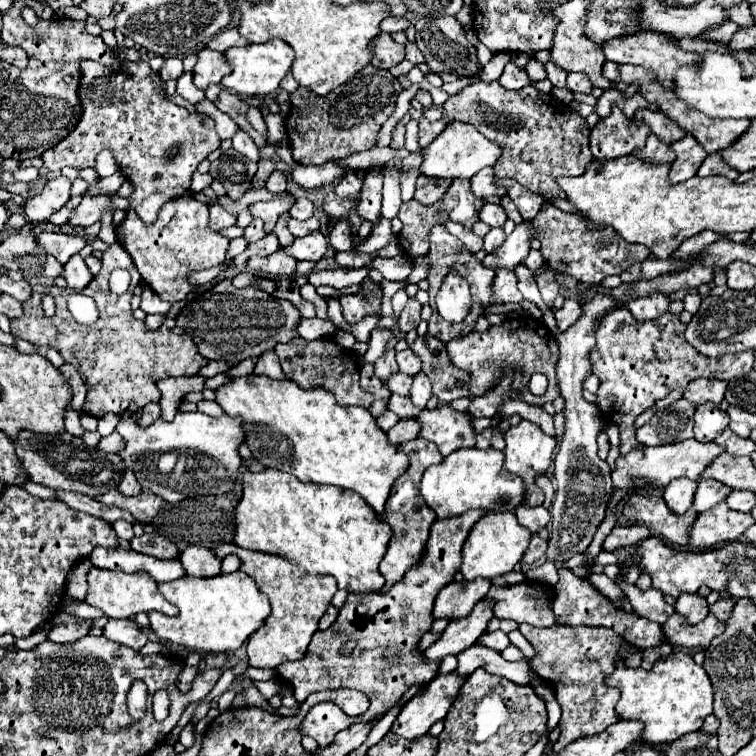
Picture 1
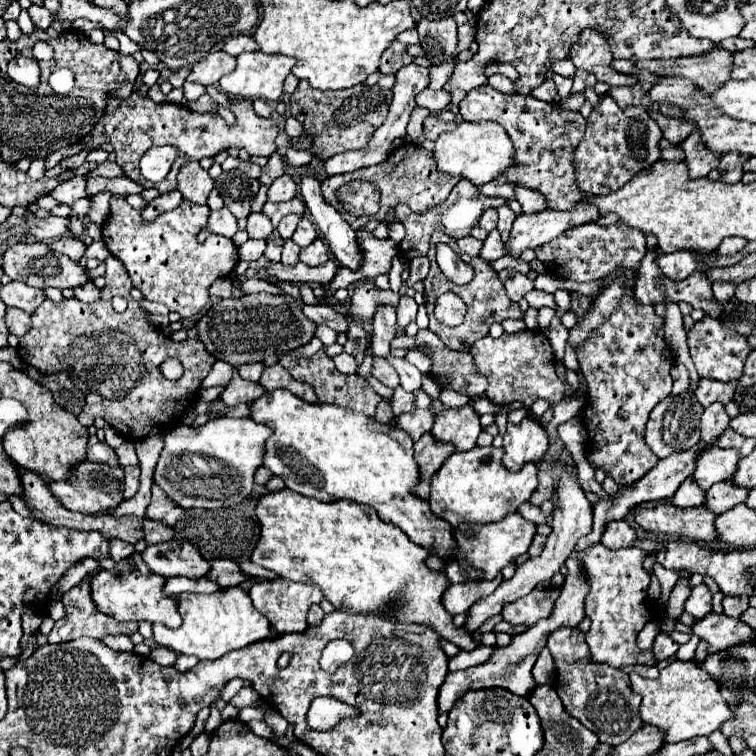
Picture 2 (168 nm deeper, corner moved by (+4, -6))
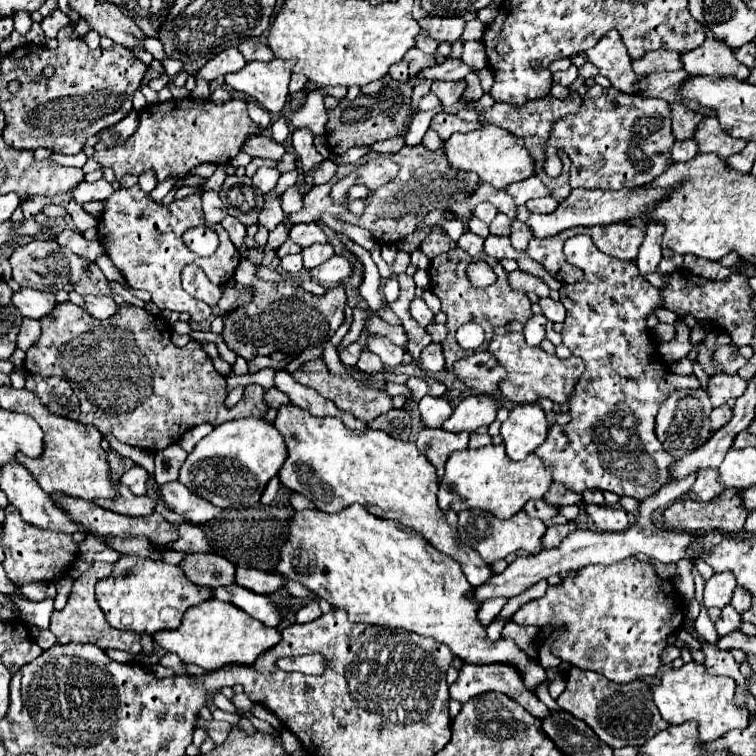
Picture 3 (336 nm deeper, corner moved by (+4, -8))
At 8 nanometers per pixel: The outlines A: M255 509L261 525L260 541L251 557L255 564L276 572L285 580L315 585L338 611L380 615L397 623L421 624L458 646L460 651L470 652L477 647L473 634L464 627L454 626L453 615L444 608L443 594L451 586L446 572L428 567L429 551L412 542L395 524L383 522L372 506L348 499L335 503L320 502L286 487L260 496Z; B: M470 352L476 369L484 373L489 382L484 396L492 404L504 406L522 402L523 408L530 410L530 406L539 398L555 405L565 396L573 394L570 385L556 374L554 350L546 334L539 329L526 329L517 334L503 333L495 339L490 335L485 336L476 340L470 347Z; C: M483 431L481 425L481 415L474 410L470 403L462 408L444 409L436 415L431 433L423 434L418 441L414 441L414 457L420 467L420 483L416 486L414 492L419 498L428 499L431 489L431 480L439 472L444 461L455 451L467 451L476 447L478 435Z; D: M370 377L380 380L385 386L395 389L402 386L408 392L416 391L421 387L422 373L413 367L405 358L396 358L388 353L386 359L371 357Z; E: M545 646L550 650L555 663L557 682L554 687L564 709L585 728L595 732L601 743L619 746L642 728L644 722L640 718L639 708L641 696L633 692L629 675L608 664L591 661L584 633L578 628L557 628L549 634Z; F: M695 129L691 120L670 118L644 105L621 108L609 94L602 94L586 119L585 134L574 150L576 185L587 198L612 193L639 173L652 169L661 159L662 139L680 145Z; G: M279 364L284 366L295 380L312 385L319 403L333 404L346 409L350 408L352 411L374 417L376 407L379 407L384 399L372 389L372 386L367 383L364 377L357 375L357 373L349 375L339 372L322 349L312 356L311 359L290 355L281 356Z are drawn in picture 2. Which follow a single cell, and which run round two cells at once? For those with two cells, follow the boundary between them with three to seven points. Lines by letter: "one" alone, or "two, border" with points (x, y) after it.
A: one
B: one
C: two, border (431, 432), (439, 441), (451, 442), (456, 450)
D: two, border (385, 360), (396, 372), (399, 378), (399, 385)
E: one
F: two, border (650, 109), (650, 116), (658, 124), (663, 138)
G: one

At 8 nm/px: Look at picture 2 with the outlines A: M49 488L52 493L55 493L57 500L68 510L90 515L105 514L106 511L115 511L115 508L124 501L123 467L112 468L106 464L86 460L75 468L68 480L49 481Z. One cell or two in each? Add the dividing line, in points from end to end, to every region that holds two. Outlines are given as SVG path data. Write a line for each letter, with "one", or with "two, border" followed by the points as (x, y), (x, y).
A: one

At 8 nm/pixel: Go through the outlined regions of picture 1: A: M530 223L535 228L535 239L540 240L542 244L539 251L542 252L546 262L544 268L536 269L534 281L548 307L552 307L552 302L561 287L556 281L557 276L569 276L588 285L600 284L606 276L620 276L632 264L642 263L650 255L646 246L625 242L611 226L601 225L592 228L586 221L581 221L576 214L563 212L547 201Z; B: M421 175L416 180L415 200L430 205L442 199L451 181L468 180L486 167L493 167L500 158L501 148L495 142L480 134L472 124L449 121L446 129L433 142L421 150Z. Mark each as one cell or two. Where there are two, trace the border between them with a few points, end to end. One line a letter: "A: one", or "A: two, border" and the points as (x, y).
A: one
B: two, border (421, 175), (424, 174), (436, 179), (444, 178), (450, 181)

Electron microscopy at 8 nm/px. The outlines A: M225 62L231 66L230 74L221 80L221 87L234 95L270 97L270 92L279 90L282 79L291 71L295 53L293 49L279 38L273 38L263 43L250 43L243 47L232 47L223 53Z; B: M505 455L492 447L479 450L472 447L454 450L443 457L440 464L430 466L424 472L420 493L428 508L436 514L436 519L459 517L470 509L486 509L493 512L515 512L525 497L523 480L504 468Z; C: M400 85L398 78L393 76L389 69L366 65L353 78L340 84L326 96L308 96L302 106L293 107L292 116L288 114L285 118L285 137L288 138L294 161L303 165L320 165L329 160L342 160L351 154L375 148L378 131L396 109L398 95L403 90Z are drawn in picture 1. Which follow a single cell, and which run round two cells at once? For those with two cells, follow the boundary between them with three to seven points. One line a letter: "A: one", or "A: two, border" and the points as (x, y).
A: one
B: one
C: one

